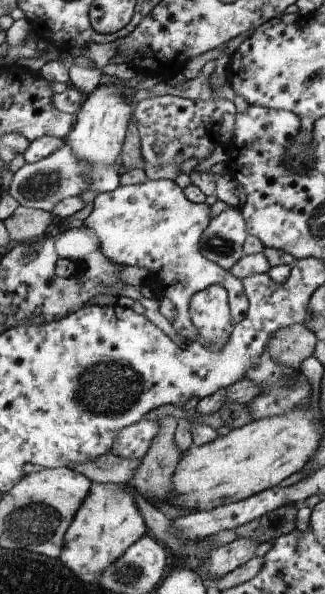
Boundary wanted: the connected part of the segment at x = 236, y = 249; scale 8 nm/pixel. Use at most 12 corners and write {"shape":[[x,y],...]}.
{"shape":[[230,207],[202,237],[202,253],[225,270],[246,256],[248,223]]}

